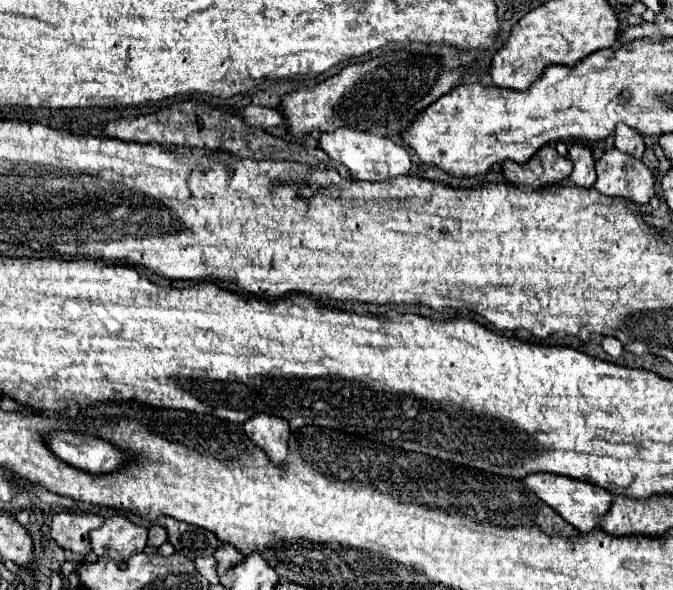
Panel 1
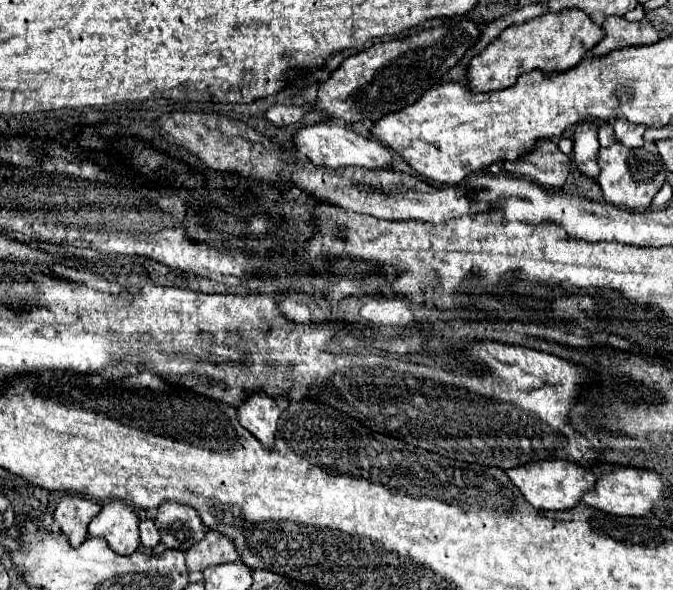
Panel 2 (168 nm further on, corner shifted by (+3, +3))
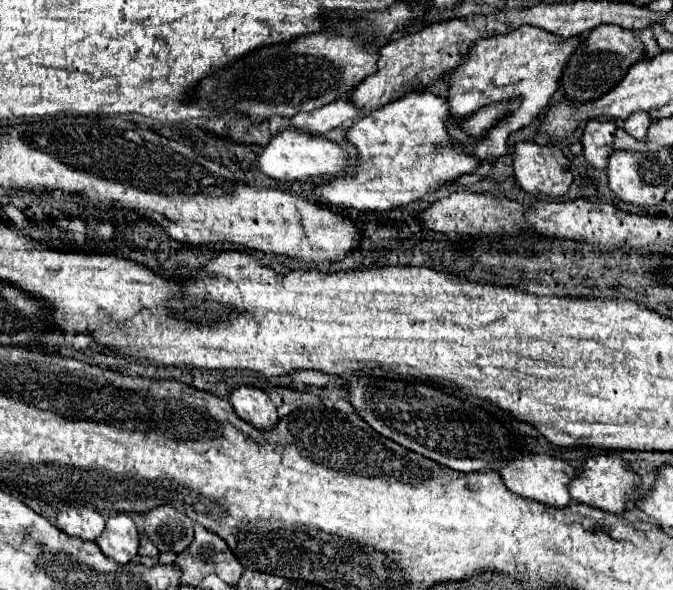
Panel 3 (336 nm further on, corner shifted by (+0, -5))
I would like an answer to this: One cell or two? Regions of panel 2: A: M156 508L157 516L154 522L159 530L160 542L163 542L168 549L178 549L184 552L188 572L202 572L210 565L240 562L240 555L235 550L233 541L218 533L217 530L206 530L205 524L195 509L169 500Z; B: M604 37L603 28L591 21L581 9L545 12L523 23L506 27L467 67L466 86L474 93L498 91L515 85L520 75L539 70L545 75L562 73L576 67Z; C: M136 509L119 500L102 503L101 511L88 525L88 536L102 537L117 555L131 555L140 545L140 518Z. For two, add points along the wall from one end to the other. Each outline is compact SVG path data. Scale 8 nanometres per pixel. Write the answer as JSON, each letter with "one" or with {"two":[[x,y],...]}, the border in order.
{"A":{"two":[[206,530],[196,543],[183,551]]},"B":"one","C":"one"}

